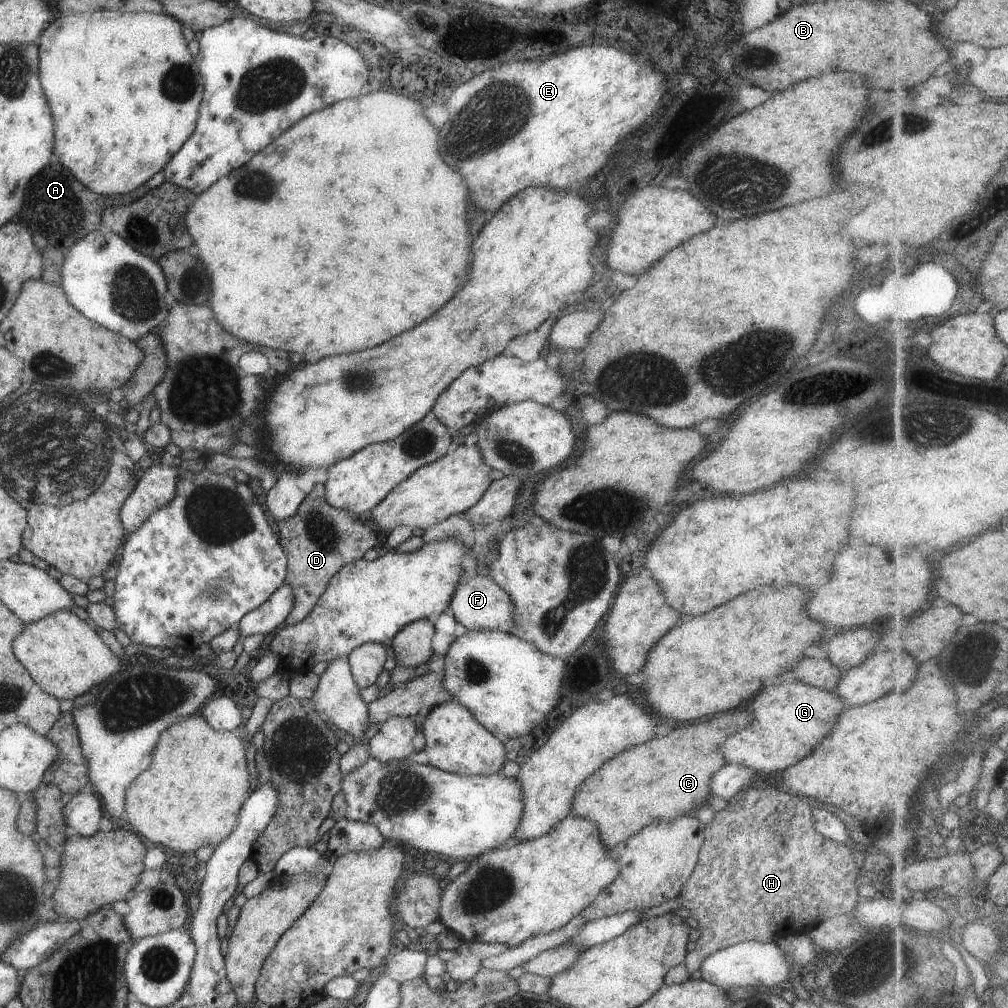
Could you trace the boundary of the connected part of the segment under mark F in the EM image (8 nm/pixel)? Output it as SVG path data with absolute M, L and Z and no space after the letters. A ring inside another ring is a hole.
M463 572L448 607L453 611L454 619L462 631L487 629L507 632L514 627L514 604L510 596L486 576L468 576Z

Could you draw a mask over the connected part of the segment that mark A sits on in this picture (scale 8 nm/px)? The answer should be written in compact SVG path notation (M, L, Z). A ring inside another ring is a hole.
M51 156L49 164L35 174L25 188L25 198L21 204L19 214L11 222L25 224L31 230L31 236L35 236L35 245L40 250L55 248L61 254L75 244L75 240L83 238L95 224L99 224L99 212L107 208L107 204L114 206L127 205L141 198L149 188L145 183L127 192L127 194L114 194L112 196L95 196L95 192L87 192L83 184L79 184L67 168L63 168L55 156Z

